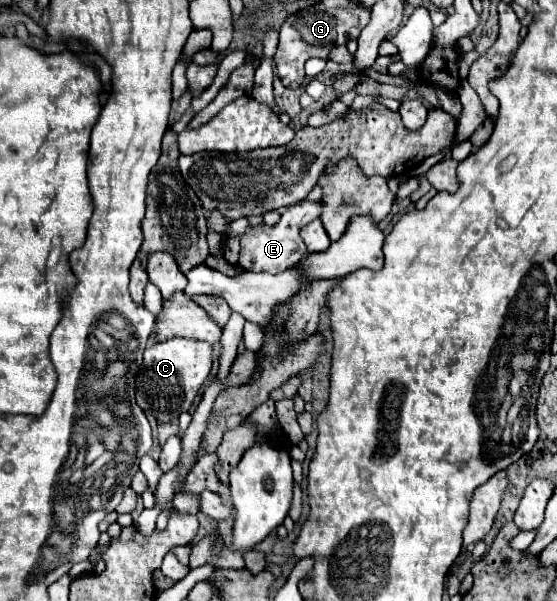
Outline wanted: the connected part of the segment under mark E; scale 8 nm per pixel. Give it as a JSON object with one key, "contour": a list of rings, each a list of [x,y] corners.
{"contour":[[[301,201],[297,205],[291,205],[283,215],[277,227],[267,227],[267,225],[259,225],[249,229],[247,233],[243,233],[241,239],[241,253],[239,253],[239,265],[245,271],[257,273],[257,271],[269,271],[269,273],[279,273],[285,269],[295,267],[305,255],[307,255],[307,247],[299,237],[299,229],[313,221],[315,217],[321,215],[321,203],[319,201]]]}

